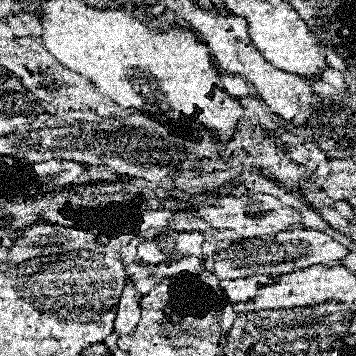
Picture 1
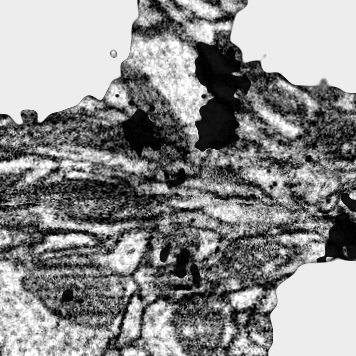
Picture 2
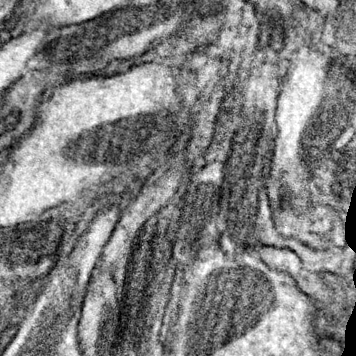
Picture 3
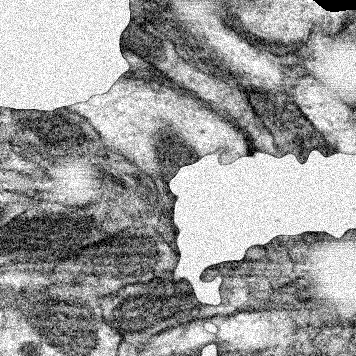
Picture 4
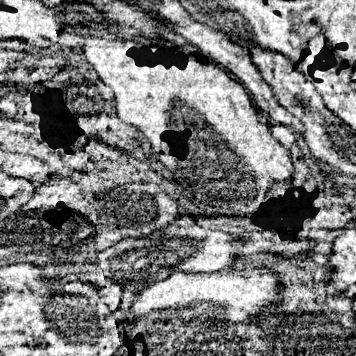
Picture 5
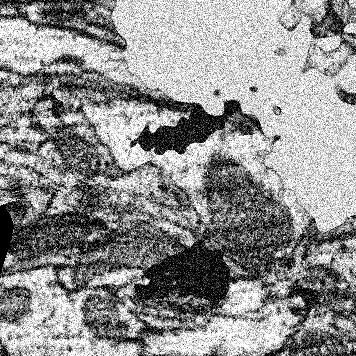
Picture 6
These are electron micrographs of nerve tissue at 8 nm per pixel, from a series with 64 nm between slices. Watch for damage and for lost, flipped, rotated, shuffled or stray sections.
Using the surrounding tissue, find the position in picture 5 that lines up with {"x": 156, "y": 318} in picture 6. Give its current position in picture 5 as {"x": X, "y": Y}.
{"x": 123, "y": 278}

